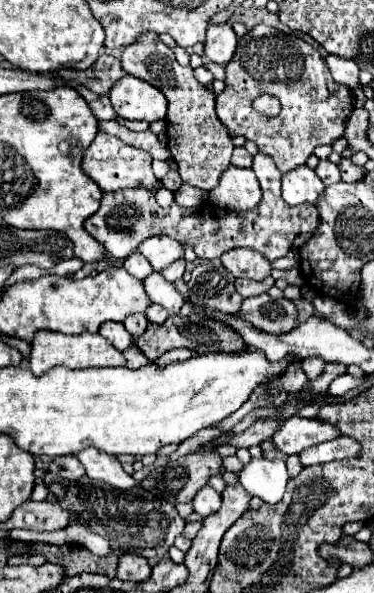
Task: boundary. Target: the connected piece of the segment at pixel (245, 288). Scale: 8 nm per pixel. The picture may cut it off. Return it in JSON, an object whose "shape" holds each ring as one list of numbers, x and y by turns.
{"shape":[[268,276,268,278,260,280,260,282,256,282,256,280,242,280,242,278,240,278,240,280,234,282,234,286,236,286,236,290,242,294,242,298,260,296,260,294,268,292,268,290,274,286,274,278]]}

